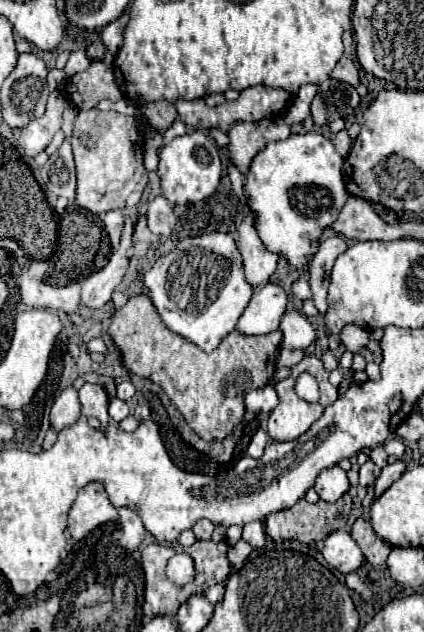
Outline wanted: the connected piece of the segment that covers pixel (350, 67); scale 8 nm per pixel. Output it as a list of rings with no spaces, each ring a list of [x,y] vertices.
[[[345,32],[343,42],[345,42],[345,54],[341,56],[337,66],[333,68],[331,78],[341,80],[341,82],[349,82],[351,86],[357,86],[359,84],[359,72],[357,72],[357,66],[353,60],[353,34]]]

